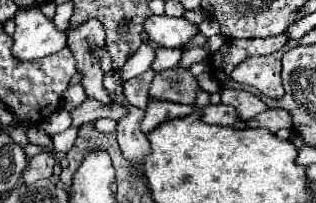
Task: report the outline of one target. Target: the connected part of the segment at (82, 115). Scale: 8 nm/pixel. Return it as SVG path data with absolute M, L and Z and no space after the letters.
M86 98L78 108L74 108L70 112L72 116L72 126L82 126L86 122L92 122L96 118L112 118L112 120L120 120L124 116L124 107L121 104L112 102L111 104L100 104L94 98Z

